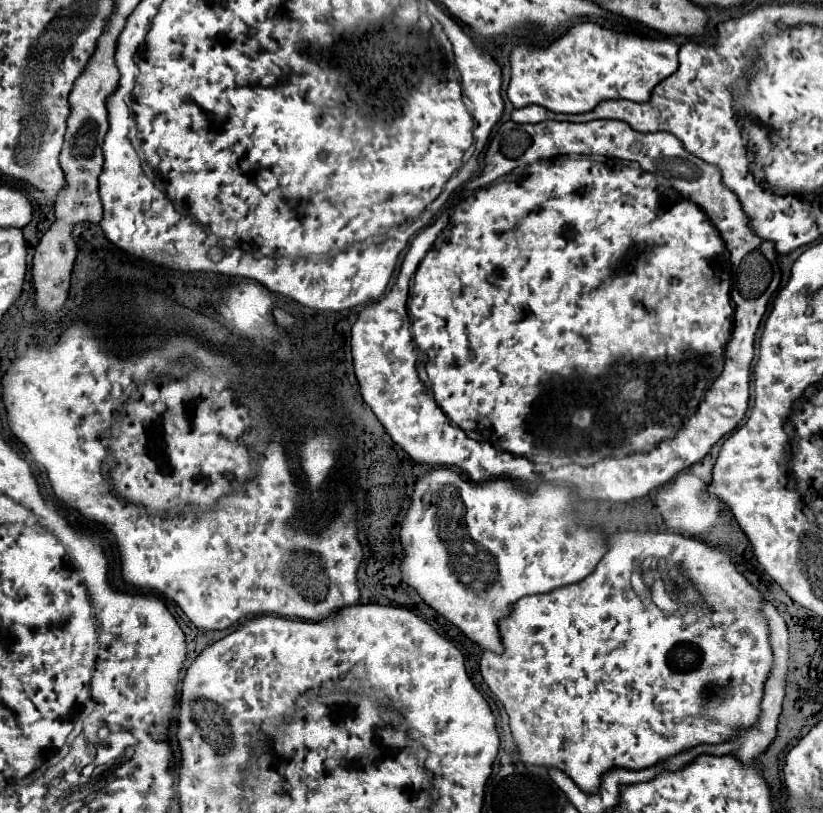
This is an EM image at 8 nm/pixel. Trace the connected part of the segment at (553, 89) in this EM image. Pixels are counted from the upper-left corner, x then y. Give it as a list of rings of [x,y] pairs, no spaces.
[[[579,21],[564,35],[547,45],[518,44],[510,53],[512,79],[508,85],[508,99],[516,109],[526,105],[542,105],[554,113],[586,113],[606,99],[630,99],[644,103],[650,99],[652,89],[678,69],[678,43],[670,37],[652,39],[648,35],[598,31],[604,29],[592,21]]]

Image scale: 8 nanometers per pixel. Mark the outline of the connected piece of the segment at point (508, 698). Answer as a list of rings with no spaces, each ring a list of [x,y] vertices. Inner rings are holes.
[[[617,531],[612,534],[612,539],[608,539],[608,553],[602,557],[602,561],[598,563],[598,567],[596,567],[596,571],[594,571],[594,575],[590,575],[590,577],[586,577],[586,579],[582,579],[580,583],[574,583],[574,585],[566,585],[566,587],[560,587],[560,589],[554,589],[554,591],[550,591],[548,595],[530,595],[530,597],[522,597],[516,605],[514,605],[514,609],[512,609],[512,615],[508,615],[504,621],[500,621],[500,633],[502,633],[502,643],[504,643],[504,647],[506,647],[506,651],[502,653],[502,655],[496,655],[496,653],[490,653],[490,651],[484,651],[482,653],[482,659],[480,659],[480,673],[482,673],[482,677],[484,677],[484,681],[488,683],[488,687],[490,687],[490,691],[504,703],[504,709],[506,709],[506,713],[508,713],[508,717],[510,717],[510,729],[512,729],[512,735],[514,735],[514,741],[518,743],[518,749],[520,749],[520,753],[522,753],[522,761],[526,761],[526,763],[530,763],[530,765],[544,765],[544,767],[558,767],[558,769],[562,769],[562,771],[566,771],[570,777],[572,777],[572,781],[582,789],[582,791],[586,791],[586,793],[594,793],[596,789],[598,789],[598,785],[600,785],[600,775],[604,773],[604,771],[608,771],[608,769],[612,769],[612,767],[626,767],[626,769],[644,769],[644,767],[650,767],[650,765],[654,765],[654,763],[658,763],[660,759],[666,759],[666,757],[672,757],[672,755],[676,755],[676,753],[680,753],[682,749],[690,749],[690,747],[694,747],[694,745],[698,745],[698,743],[724,743],[726,739],[730,739],[734,733],[736,733],[736,729],[746,729],[746,727],[752,727],[754,723],[756,723],[756,719],[758,719],[758,715],[760,715],[760,701],[762,701],[762,695],[764,695],[764,681],[768,679],[768,673],[770,673],[770,667],[772,667],[772,649],[770,649],[770,641],[768,641],[768,625],[766,625],[766,619],[764,619],[764,615],[762,615],[762,601],[764,601],[764,597],[762,597],[762,593],[756,589],[756,587],[752,587],[738,571],[736,571],[736,567],[732,565],[732,561],[728,559],[728,555],[726,553],[718,553],[718,549],[710,549],[708,545],[704,545],[704,543],[700,543],[700,541],[694,541],[694,539],[688,539],[688,537],[682,537],[682,535],[676,535],[676,533],[670,532],[652,532],[652,531]],[[668,555],[676,555],[678,559],[680,559],[680,567],[682,567],[682,571],[686,573],[686,577],[690,579],[690,583],[698,589],[698,593],[702,595],[702,599],[704,599],[704,603],[706,603],[707,607],[705,607],[705,614],[707,617],[700,617],[698,621],[694,621],[694,623],[690,623],[690,625],[686,625],[684,623],[684,619],[682,617],[674,617],[674,615],[668,615],[668,613],[664,613],[664,611],[660,611],[654,603],[652,603],[652,599],[650,594],[645,598],[638,597],[638,595],[634,592],[631,585],[631,576],[634,571],[634,561],[636,559],[644,559],[644,557],[656,557],[656,559],[660,559],[660,557],[668,557]]]

